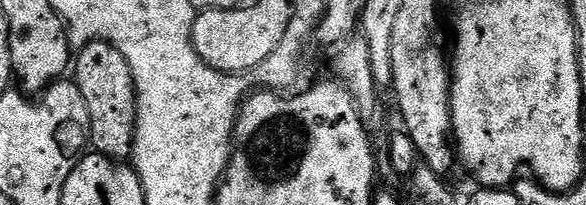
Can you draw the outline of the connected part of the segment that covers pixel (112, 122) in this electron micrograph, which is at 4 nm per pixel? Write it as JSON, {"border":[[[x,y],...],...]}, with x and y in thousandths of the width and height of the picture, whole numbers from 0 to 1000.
{"border":[[[152,205],[131,249],[123,302],[123,395],[137,429],[137,468],[143,468],[143,507],[150,507],[154,571],[152,707],[166,746],[189,780],[215,780],[229,741],[229,624],[235,595],[235,468],[229,449],[229,376],[218,332],[218,293],[205,273],[205,254],[183,205]]]}

